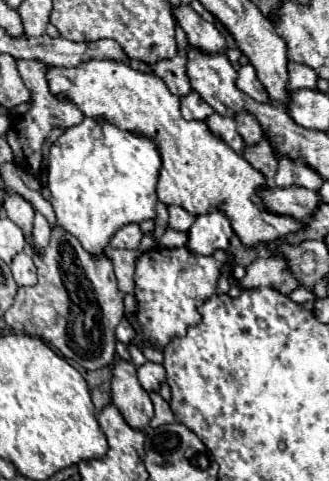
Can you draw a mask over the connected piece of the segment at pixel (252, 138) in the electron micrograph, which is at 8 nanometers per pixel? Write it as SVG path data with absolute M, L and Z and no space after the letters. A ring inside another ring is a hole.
M239 111L239 113L235 113L235 123L237 123L237 129L239 129L239 133L241 133L241 137L245 139L247 145L259 143L263 129L261 129L255 115L251 115L247 111Z

